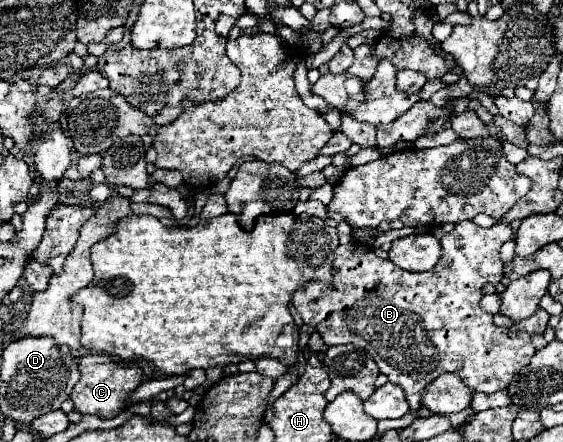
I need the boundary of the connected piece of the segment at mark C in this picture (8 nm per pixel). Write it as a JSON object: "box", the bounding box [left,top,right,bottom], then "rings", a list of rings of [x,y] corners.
{"box":[70,354,142,418],"rings":[[[84,354],[76,358],[80,380],[74,386],[70,400],[74,402],[74,410],[80,414],[94,414],[100,418],[114,418],[124,410],[124,400],[130,396],[130,392],[136,390],[136,386],[142,380],[142,368],[136,364],[122,366],[108,354]]]}

